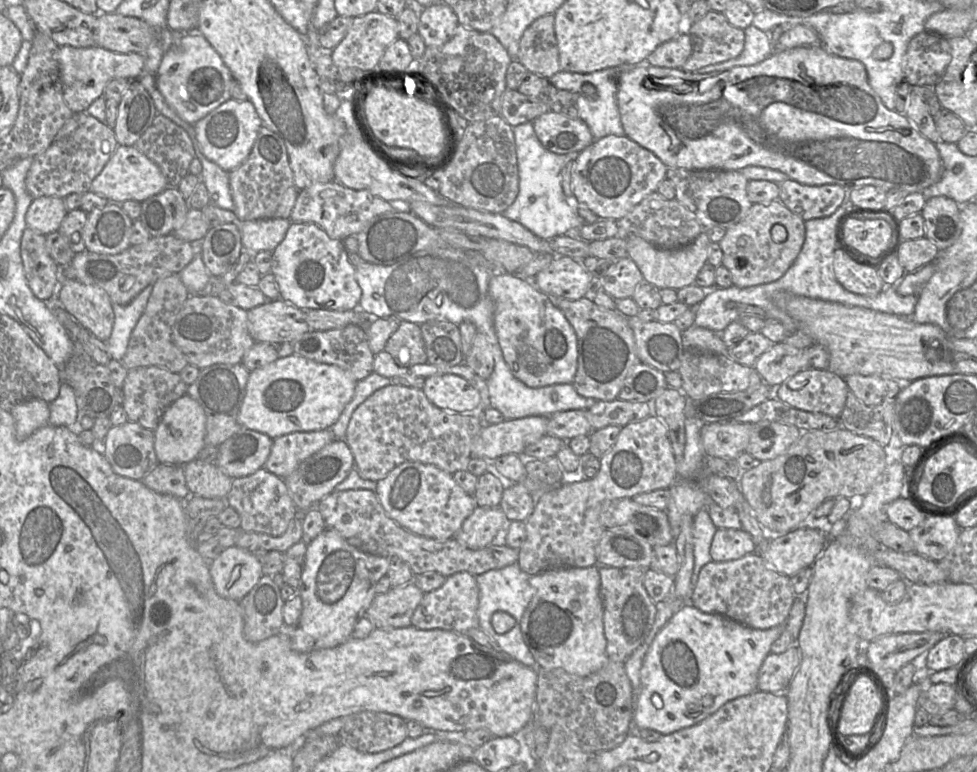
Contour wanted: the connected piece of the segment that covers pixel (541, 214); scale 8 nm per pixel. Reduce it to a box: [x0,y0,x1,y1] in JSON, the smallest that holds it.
[502,121,586,239]

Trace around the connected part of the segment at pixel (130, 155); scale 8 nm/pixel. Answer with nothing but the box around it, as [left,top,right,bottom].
[90,145,167,203]

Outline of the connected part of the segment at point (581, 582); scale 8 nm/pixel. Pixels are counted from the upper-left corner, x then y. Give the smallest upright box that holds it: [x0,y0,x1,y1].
[520,566,608,676]

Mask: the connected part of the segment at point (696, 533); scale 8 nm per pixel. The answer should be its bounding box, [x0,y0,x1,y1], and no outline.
[691,508,717,593]

